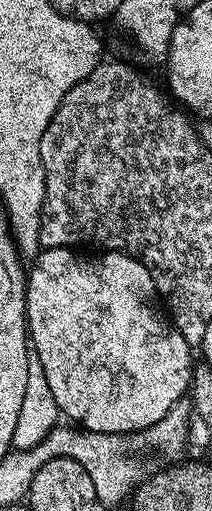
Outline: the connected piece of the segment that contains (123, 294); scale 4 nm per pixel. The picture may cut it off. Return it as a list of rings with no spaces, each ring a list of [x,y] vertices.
[[[48,247],[40,250],[30,264],[25,275],[25,290],[27,292],[27,330],[29,332],[29,343],[41,357],[41,369],[45,369],[45,381],[49,381],[49,389],[53,392],[53,401],[57,401],[60,412],[67,415],[72,424],[78,425],[84,431],[96,431],[106,435],[130,436],[130,431],[142,433],[148,427],[157,425],[169,409],[173,409],[188,394],[191,386],[193,360],[191,361],[192,344],[181,337],[181,333],[171,322],[170,318],[162,310],[155,308],[156,289],[153,277],[149,269],[141,261],[137,261],[134,255],[124,254],[122,258],[111,253],[91,253],[95,255],[78,255],[78,250],[69,247]]]

